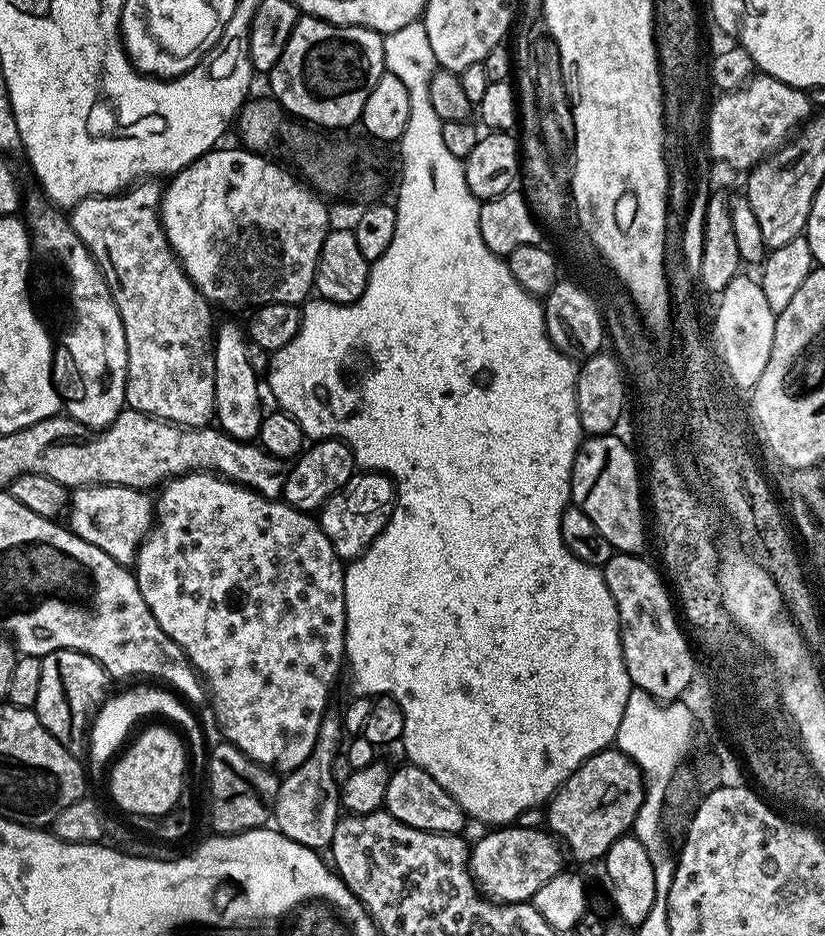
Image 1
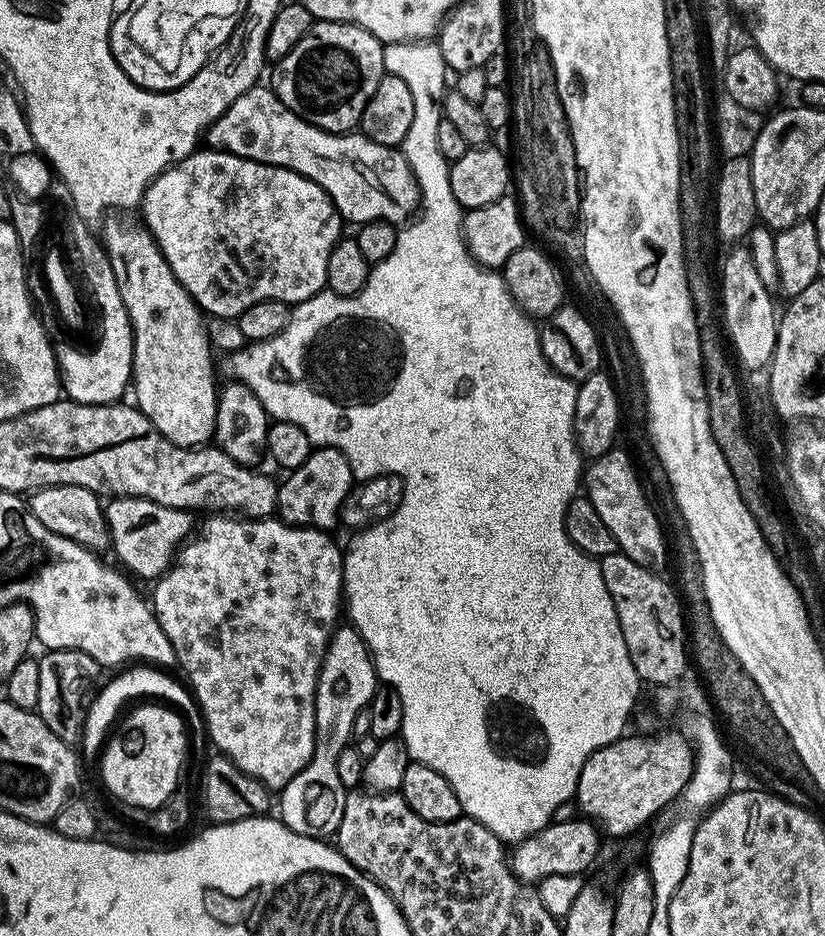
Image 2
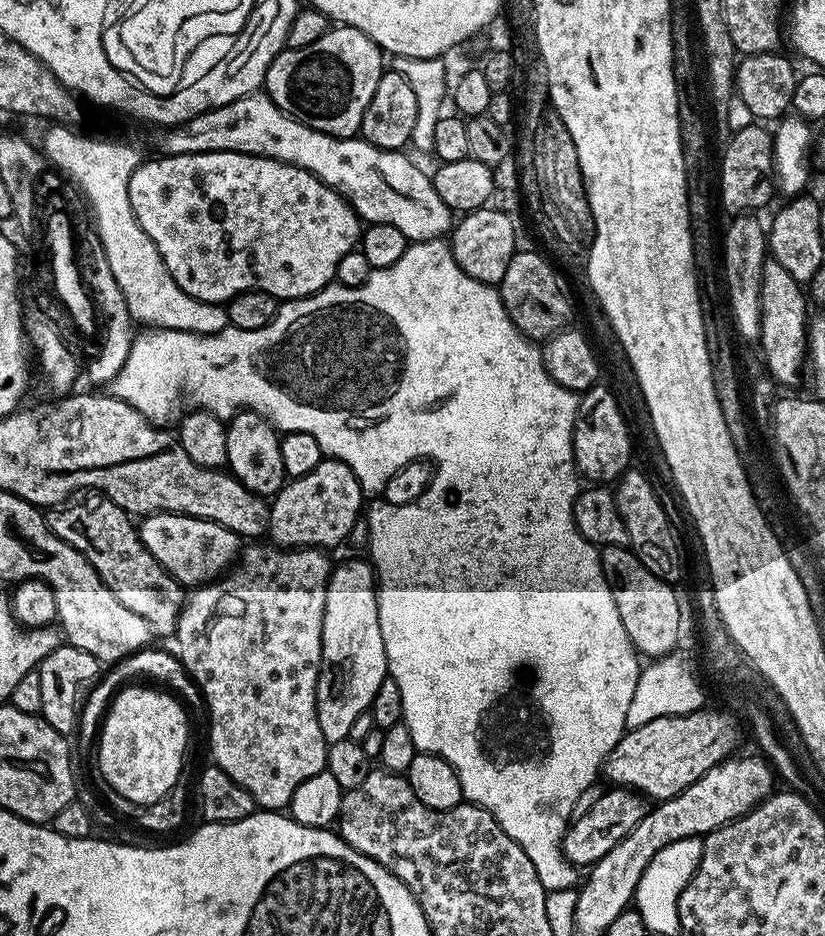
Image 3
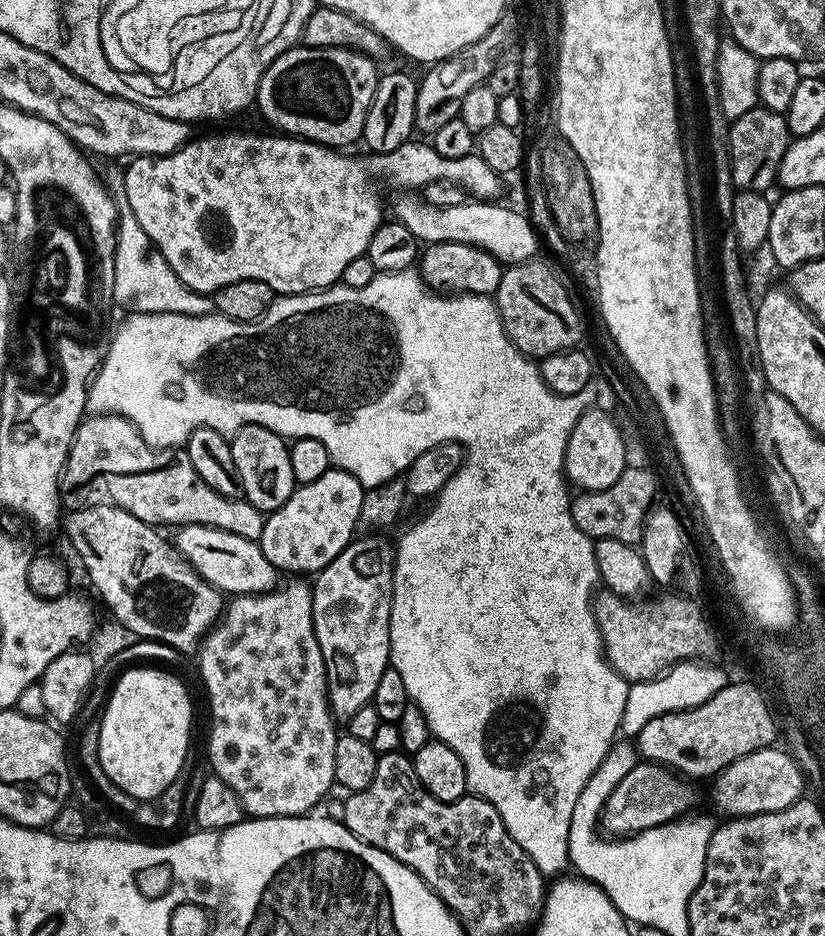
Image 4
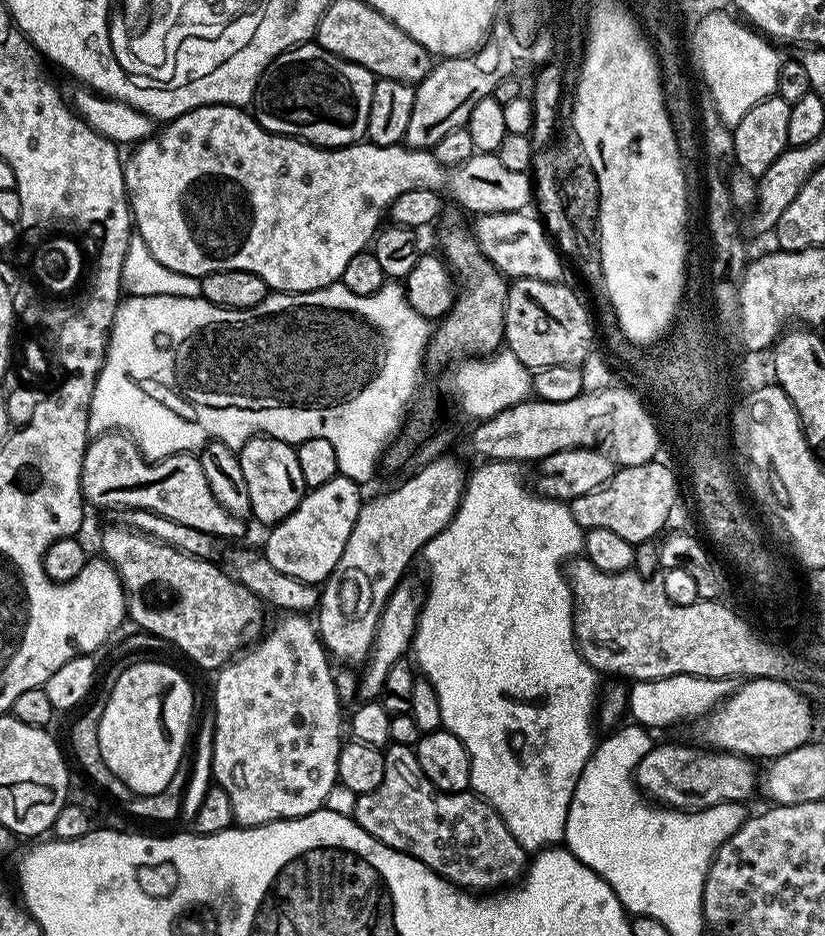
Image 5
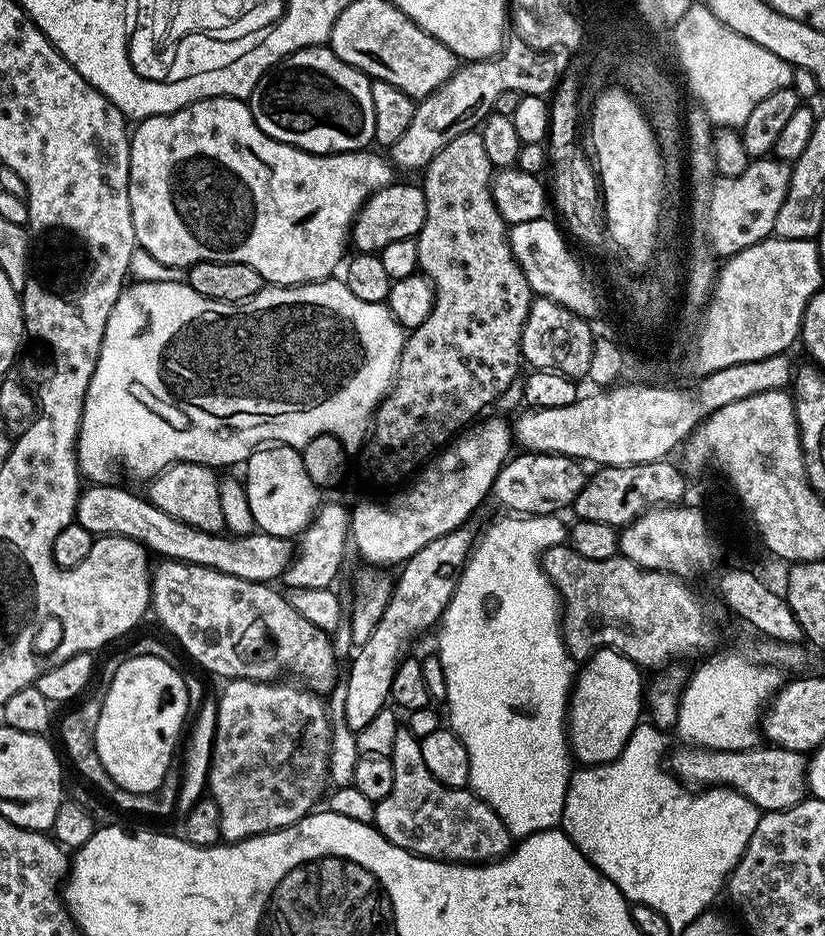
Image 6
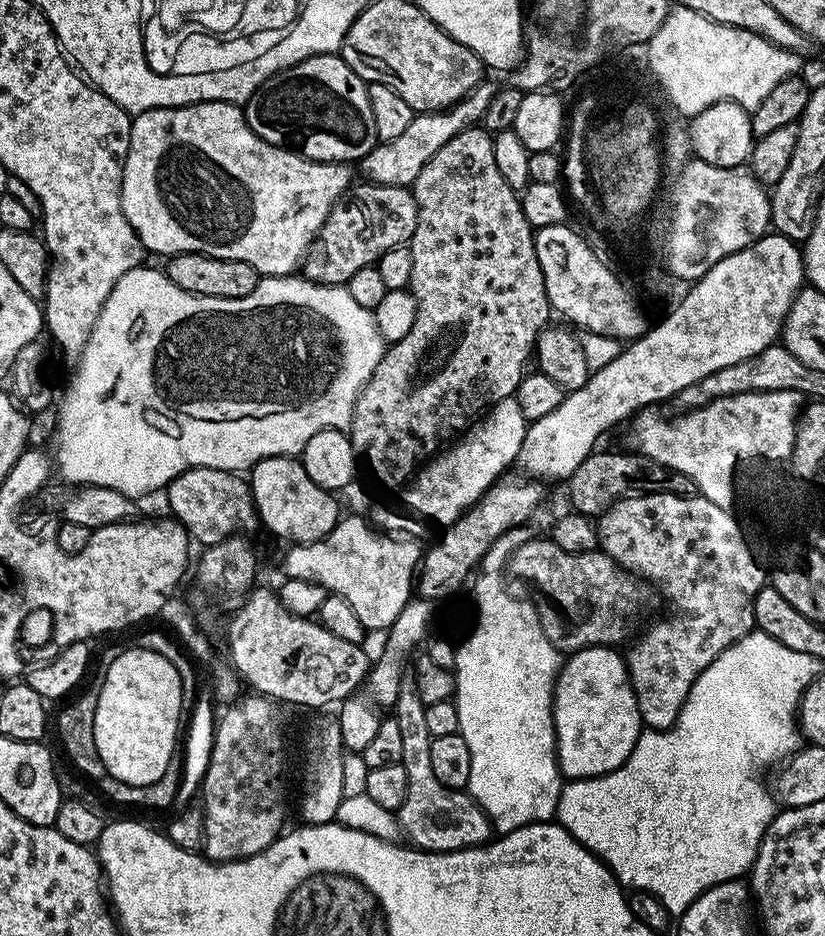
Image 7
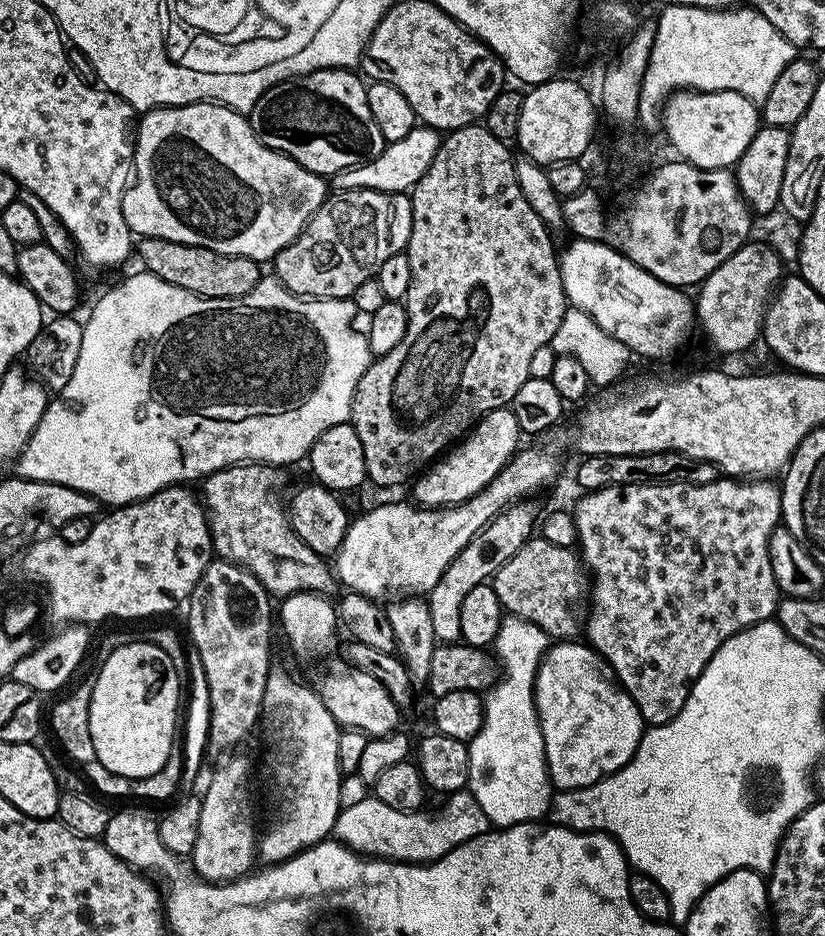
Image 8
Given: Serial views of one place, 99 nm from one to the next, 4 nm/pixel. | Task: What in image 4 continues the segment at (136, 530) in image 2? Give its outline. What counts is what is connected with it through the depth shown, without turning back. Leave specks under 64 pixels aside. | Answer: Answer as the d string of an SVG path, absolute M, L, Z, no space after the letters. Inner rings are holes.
M186 524L175 529L174 543L182 558L210 586L229 597L257 596L273 591L281 583L282 576L276 567L262 554L259 543L239 534L230 534L214 526Z

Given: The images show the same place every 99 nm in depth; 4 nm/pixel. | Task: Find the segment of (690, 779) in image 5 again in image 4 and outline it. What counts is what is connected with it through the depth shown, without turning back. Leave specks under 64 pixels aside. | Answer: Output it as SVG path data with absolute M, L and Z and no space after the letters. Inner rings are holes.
M638 762L632 767L630 774L626 774L626 778L622 778L618 786L614 786L610 798L606 798L599 827L609 837L627 838L681 819L695 809L692 807L696 804L696 788L692 784L695 783L691 779L665 768L662 764Z

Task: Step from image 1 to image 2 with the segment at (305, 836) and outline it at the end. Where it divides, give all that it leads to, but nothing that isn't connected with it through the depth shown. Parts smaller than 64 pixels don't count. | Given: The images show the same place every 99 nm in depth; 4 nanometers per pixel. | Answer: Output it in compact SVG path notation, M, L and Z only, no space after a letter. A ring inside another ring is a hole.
M351 626L337 627L328 643L315 690L315 748L307 766L279 791L279 819L288 829L308 837L325 839L341 824L348 790L338 775L338 756L352 740L358 710L367 707L379 687L376 665L366 642Z

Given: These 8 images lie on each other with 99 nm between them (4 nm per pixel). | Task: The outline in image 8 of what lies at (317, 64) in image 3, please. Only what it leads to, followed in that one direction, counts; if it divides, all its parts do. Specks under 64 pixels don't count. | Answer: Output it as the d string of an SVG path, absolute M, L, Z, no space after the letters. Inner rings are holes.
M323 68L275 84L262 94L262 98L258 98L258 102L254 102L250 113L254 134L267 148L286 154L306 170L325 178L378 158L386 141L382 138L382 130L378 130L378 122L374 122L374 114L370 114L365 81L359 75L356 77L356 74L346 68Z

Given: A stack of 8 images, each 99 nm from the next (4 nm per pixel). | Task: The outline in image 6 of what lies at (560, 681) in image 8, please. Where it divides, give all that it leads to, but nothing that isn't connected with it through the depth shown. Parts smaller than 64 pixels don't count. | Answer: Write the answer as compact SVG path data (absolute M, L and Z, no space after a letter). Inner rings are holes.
M600 648L579 665L572 681L572 694L568 698L568 743L570 751L581 765L605 764L616 760L626 746L630 734L641 723L646 708L646 680L640 677L642 668L612 648Z

